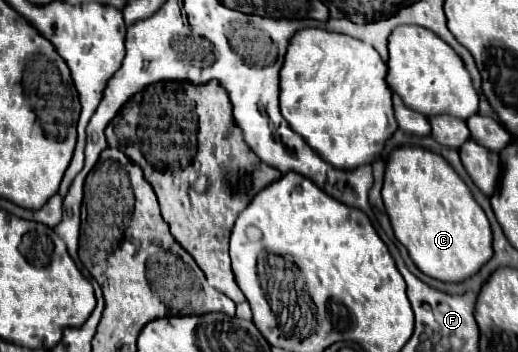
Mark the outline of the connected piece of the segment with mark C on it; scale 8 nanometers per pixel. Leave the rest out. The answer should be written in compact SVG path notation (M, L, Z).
M410 144L394 148L386 162L382 198L396 240L406 246L424 274L458 282L476 274L492 258L488 218L472 198L470 188L440 154Z

